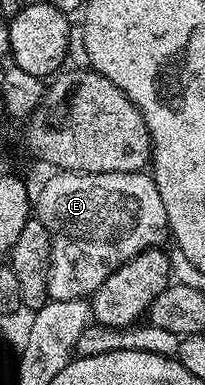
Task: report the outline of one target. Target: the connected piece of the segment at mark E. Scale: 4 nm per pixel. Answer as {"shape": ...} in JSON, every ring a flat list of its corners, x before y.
{"shape":[[54,172,54,177,35,197,35,217,49,232,49,296,54,301,88,298,116,269,135,255,164,246,170,236,167,211,159,199,157,185,148,172,140,173,67,173]]}

